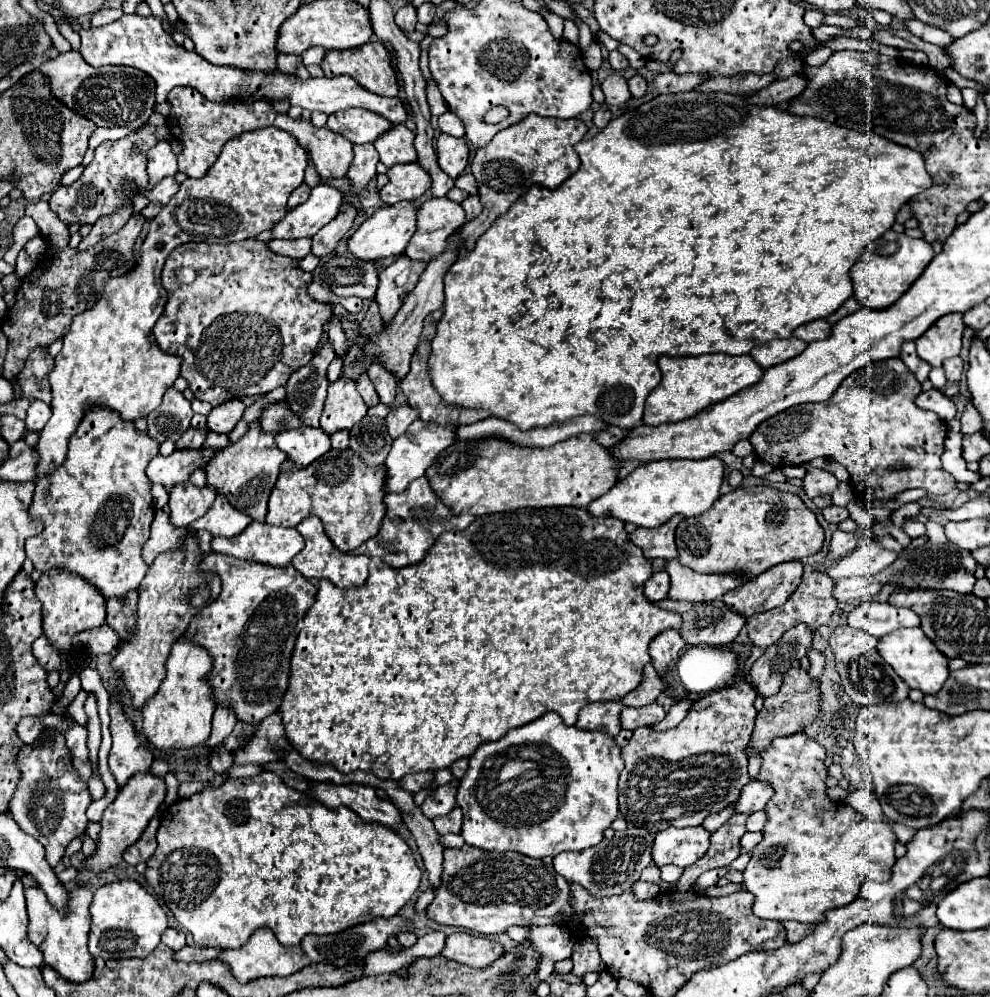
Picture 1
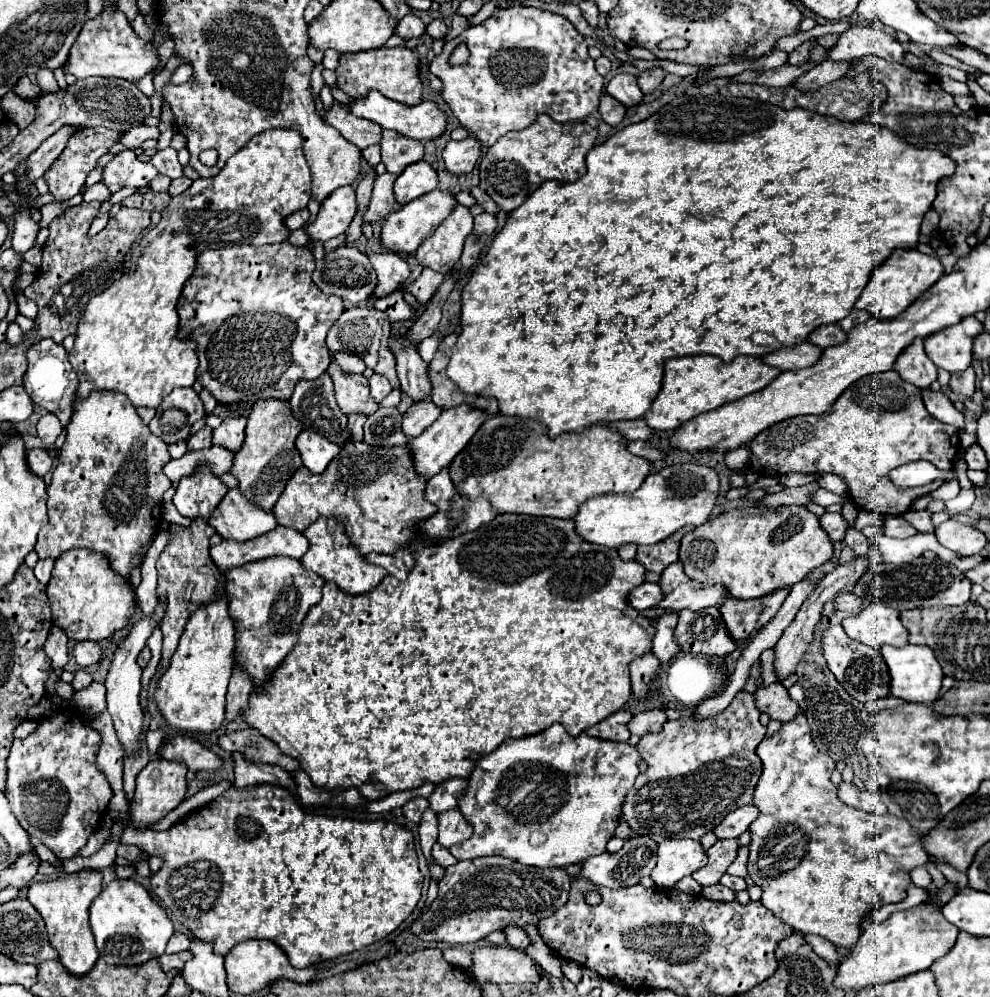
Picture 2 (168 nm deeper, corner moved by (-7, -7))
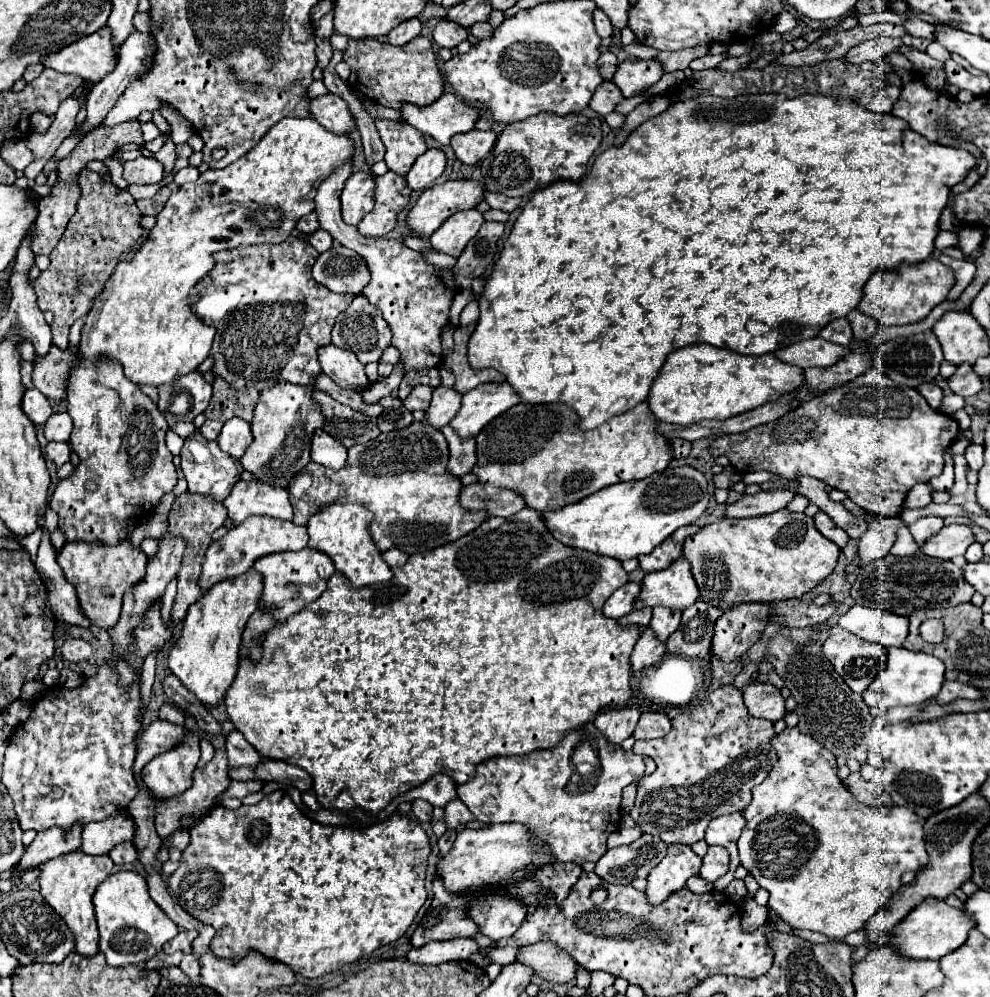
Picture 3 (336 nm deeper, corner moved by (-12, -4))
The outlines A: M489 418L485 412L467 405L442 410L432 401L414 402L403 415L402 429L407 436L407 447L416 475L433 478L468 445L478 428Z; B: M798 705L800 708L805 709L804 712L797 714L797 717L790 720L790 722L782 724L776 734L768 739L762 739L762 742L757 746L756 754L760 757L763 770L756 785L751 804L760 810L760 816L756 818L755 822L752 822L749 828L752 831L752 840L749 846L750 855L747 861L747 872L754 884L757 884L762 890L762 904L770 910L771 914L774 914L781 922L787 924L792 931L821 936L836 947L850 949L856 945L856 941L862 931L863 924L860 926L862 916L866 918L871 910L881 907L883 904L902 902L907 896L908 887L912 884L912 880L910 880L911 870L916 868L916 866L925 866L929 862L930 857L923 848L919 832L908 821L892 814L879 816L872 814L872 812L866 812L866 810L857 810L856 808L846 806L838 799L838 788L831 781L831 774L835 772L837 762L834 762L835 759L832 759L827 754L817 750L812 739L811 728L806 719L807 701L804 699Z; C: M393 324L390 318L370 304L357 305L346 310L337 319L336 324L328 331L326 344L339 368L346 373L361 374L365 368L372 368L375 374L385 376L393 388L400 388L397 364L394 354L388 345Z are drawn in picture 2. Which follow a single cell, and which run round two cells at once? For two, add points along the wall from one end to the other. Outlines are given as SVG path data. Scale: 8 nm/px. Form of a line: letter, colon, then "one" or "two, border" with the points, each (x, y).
A: two, border (442, 410), (430, 425), (418, 435), (408, 440)
B: one
C: two, border (332, 354), (335, 351), (353, 354), (359, 357), (366, 367)

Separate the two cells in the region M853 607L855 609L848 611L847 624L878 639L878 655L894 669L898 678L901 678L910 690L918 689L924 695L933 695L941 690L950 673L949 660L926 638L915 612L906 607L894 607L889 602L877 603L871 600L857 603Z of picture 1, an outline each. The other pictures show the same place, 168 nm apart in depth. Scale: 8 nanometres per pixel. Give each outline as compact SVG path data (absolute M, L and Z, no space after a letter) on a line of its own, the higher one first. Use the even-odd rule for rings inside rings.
M865 601L849 609L846 622L854 629L866 631L875 639L902 628L920 627L921 621L912 610L894 607L889 602Z
M920 627L902 628L883 635L878 640L877 652L910 690L918 689L924 695L939 692L950 673L949 660L935 648L934 643L926 638Z

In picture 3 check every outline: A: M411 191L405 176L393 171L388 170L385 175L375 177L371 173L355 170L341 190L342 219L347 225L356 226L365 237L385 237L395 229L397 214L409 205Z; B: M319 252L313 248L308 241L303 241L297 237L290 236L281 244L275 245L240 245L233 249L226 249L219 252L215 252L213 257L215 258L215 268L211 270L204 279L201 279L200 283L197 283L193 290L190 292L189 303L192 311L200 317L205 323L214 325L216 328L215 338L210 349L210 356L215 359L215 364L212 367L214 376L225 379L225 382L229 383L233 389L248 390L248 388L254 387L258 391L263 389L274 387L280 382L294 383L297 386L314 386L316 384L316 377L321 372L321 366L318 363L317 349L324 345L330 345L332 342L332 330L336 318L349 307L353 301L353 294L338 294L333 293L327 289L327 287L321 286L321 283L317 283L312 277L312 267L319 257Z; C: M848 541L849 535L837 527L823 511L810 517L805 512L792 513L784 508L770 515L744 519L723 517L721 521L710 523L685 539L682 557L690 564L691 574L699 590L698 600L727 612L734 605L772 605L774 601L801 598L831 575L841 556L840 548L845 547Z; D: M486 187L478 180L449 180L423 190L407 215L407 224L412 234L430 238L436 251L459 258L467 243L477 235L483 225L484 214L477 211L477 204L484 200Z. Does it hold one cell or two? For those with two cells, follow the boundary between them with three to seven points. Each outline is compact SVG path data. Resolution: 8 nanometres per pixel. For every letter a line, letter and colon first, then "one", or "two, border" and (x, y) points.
A: two, border (376, 177), (374, 179), (374, 204), (356, 226)
B: one
C: two, border (813, 517), (814, 526), (839, 548)
D: two, border (476, 208), (467, 208), (454, 212), (430, 235), (430, 238)

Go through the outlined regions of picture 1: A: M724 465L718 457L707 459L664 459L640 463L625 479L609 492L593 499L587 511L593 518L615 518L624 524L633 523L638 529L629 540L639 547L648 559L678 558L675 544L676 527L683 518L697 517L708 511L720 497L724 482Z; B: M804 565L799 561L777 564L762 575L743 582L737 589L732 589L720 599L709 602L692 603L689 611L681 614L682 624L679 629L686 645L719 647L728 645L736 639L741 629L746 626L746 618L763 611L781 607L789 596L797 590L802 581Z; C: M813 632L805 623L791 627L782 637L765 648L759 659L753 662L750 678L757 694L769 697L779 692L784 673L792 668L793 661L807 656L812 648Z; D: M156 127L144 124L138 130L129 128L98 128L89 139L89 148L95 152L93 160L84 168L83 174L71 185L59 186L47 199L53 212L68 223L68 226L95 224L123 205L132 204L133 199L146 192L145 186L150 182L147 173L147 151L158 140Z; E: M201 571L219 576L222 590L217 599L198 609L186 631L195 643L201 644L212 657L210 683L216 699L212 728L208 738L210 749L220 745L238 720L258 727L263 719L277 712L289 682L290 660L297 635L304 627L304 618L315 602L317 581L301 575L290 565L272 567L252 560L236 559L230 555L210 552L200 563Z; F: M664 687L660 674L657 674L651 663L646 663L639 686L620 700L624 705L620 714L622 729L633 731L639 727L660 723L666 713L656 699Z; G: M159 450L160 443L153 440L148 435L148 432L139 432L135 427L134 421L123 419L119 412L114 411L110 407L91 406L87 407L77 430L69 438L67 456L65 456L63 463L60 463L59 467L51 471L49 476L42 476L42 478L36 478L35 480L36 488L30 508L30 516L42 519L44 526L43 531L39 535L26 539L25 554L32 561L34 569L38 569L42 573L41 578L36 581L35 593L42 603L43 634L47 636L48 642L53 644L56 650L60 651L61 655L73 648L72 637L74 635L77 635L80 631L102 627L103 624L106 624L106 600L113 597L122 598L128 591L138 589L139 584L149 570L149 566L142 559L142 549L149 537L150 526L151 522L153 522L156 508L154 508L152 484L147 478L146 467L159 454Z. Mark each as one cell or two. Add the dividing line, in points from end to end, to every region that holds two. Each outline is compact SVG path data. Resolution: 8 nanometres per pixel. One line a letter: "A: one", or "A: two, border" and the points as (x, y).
A: two, border (684, 517), (678, 513), (658, 526), (652, 528), (638, 527)
B: two, border (722, 598), (722, 601), (733, 611), (746, 617)
C: one
D: two, border (136, 130), (133, 134), (117, 140), (103, 142), (94, 150)
E: two, border (217, 705), (219, 703), (229, 706), (238, 719)
F: two, border (655, 702), (653, 701), (643, 706), (624, 706)
G: two, border (42, 574), (55, 567), (74, 571), (86, 578), (106, 599)

